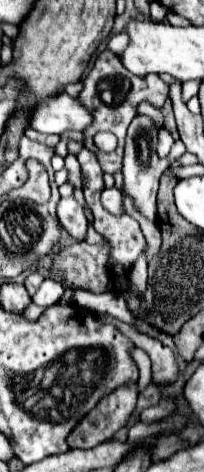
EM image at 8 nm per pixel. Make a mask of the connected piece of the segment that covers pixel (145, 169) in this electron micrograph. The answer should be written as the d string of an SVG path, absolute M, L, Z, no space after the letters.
M149 117L133 119L127 131L127 145L125 145L125 159L123 159L123 195L131 197L135 209L149 221L157 219L155 197L159 189L159 177L169 167L169 161L161 161L155 153L157 133L159 133L159 127L155 127Z

